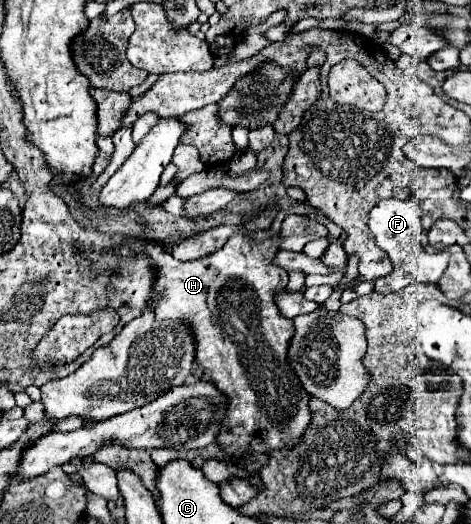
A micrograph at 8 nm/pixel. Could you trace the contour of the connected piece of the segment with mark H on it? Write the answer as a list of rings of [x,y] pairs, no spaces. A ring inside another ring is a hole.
[[[235,234],[221,250],[193,262],[179,262],[155,244],[145,246],[145,252],[153,258],[153,264],[159,272],[155,292],[165,290],[155,310],[157,320],[185,320],[191,324],[191,332],[195,334],[197,344],[197,364],[209,370],[209,380],[229,396],[227,420],[223,422],[217,436],[219,446],[229,452],[229,456],[239,456],[239,452],[245,450],[267,452],[295,444],[311,420],[307,406],[309,394],[303,390],[293,368],[287,364],[287,346],[295,332],[293,320],[279,316],[279,308],[273,302],[273,296],[287,286],[287,272],[273,264],[279,242],[279,238],[271,238],[257,244],[245,234]]]

